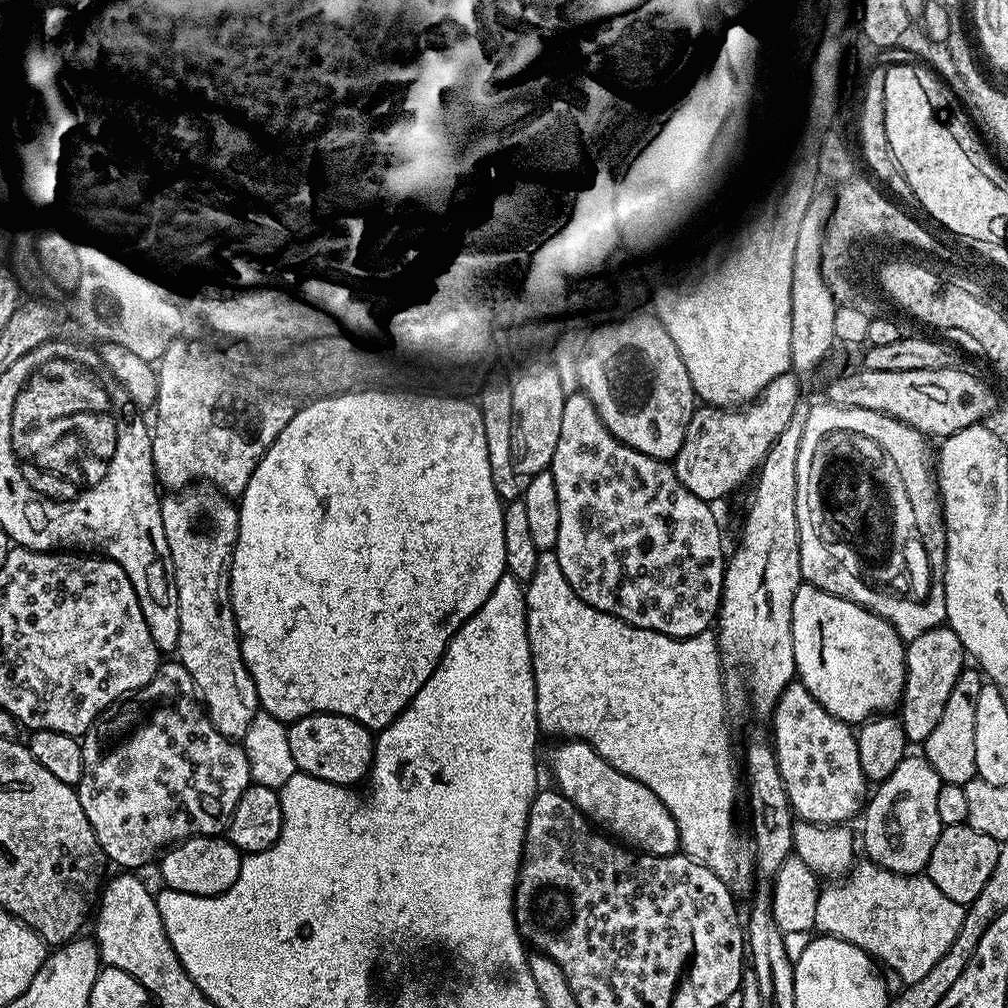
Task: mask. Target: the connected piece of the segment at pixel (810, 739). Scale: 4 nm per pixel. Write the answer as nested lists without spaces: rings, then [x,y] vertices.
[[[799,682],[782,694],[770,723],[778,770],[797,817],[811,824],[847,825],[852,822],[848,820],[857,819],[869,799],[870,781],[864,777],[862,758],[858,758],[853,725],[834,718]]]

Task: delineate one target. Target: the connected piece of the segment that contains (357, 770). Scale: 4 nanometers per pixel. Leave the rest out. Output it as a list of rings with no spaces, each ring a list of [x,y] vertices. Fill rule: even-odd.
[[[315,712],[312,716],[291,721],[288,724],[288,737],[290,754],[294,754],[294,762],[299,771],[341,786],[356,786],[363,776],[365,779],[369,775],[374,751],[374,732],[373,729],[362,726],[357,720],[351,720],[348,716],[335,716],[333,712]]]

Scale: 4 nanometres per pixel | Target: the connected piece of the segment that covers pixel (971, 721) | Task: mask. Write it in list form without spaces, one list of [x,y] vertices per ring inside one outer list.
[[[965,666],[950,690],[950,699],[946,702],[946,710],[942,710],[942,719],[934,726],[930,738],[922,742],[922,755],[928,759],[930,766],[939,774],[941,781],[946,784],[965,784],[977,779],[974,758],[974,729],[976,729],[978,693],[986,683],[979,667]]]

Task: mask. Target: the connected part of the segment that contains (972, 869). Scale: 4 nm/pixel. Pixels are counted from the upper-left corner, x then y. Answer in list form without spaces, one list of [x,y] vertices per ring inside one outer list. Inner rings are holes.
[[[966,822],[945,824],[938,834],[938,842],[934,842],[926,875],[932,879],[934,886],[938,886],[938,890],[942,890],[942,894],[946,894],[946,898],[967,906],[978,898],[978,894],[982,894],[982,886],[990,882],[990,874],[994,874],[994,862],[998,862],[999,853],[1000,846],[994,838],[981,834]]]

